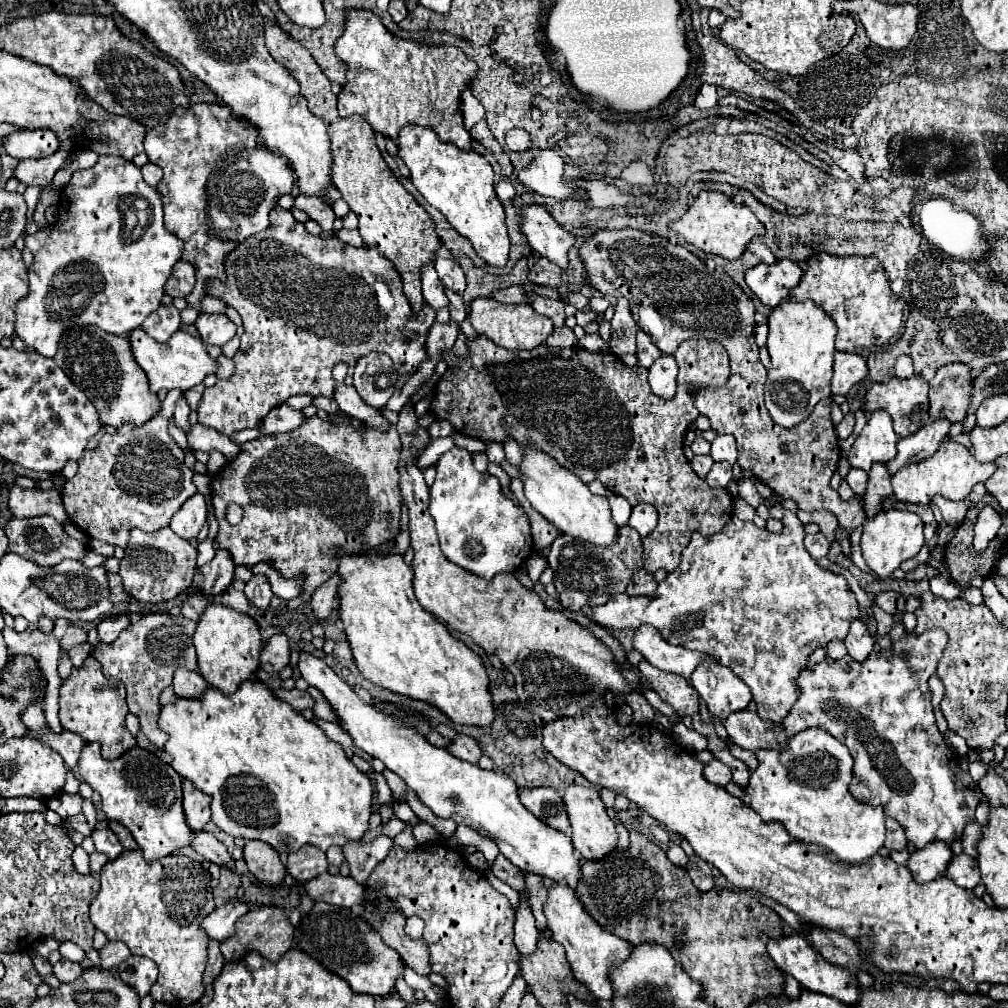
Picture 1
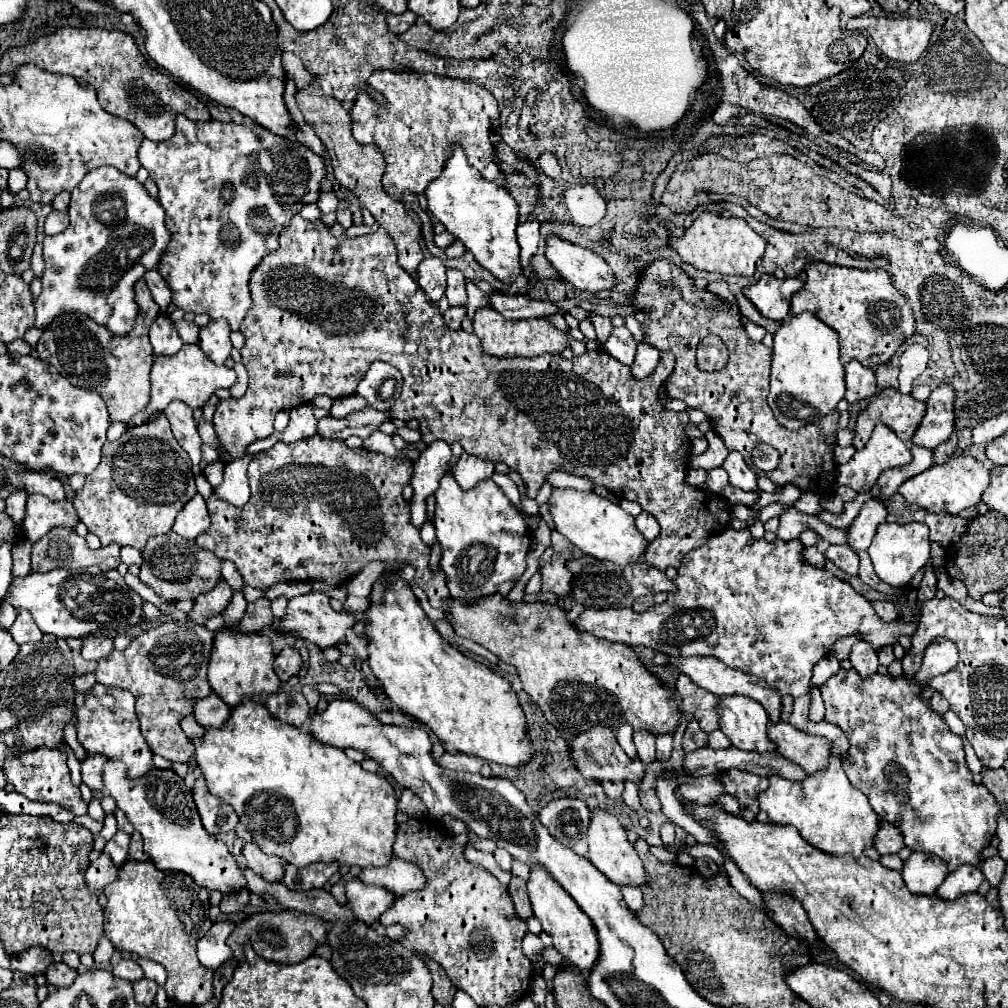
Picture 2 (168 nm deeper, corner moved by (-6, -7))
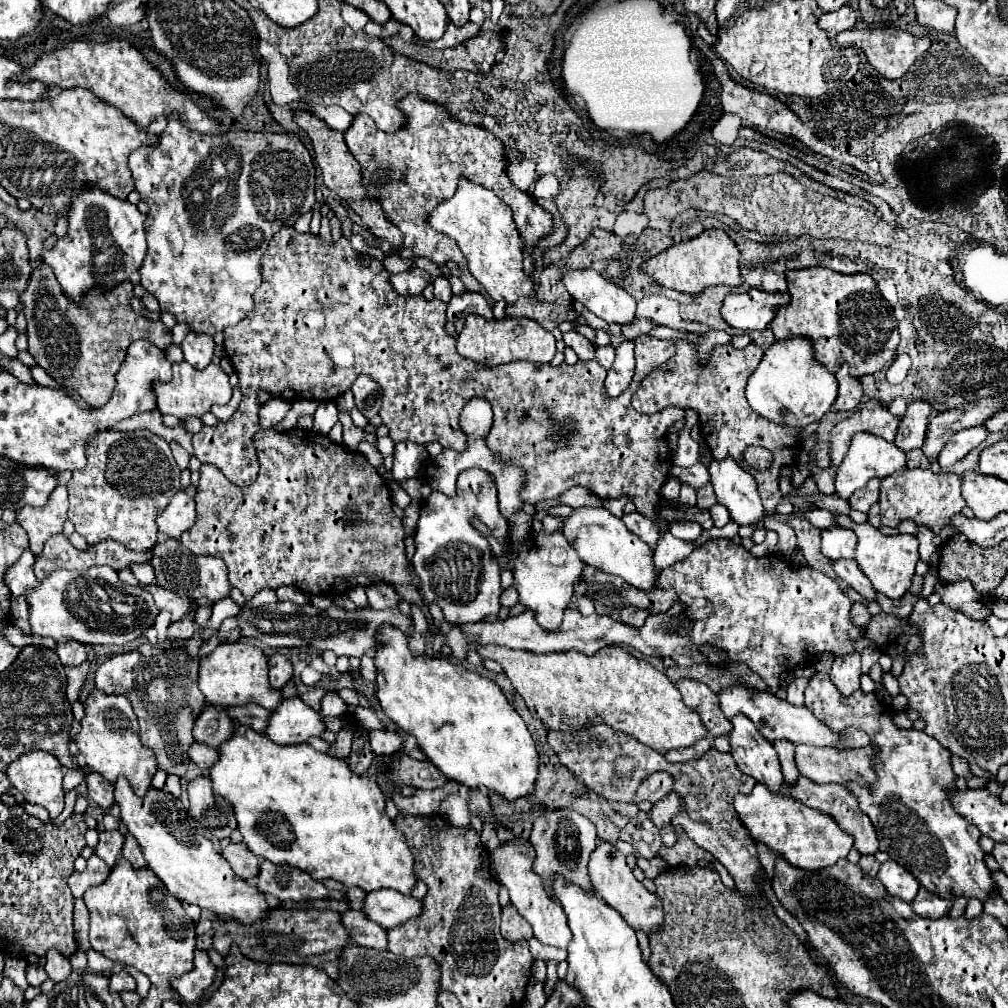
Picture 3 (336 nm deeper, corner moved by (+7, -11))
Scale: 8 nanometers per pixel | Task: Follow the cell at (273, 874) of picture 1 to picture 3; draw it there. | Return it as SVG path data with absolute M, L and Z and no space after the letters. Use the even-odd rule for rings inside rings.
M231 843L221 851L221 855L229 861L237 877L245 881L253 881L259 875L259 859L247 849L247 845Z

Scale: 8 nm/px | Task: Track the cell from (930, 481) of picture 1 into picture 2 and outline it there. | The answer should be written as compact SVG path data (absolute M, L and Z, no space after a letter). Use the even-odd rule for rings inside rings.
M962 453L958 457L950 457L942 465L932 465L932 469L904 481L898 487L898 493L908 503L916 503L918 507L922 507L930 513L940 513L942 505L946 505L948 511L952 515L956 515L968 507L974 507L980 501L984 489L988 487L988 481L990 481L990 471L984 467L984 463Z

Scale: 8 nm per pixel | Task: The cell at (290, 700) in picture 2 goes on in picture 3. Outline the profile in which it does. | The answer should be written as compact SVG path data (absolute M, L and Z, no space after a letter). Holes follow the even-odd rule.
M243 705L243 707L231 707L231 709L225 709L227 715L237 721L239 725L243 727L249 727L257 733L263 733L265 731L265 725L267 725L267 719L271 715L271 711L259 707L259 705Z

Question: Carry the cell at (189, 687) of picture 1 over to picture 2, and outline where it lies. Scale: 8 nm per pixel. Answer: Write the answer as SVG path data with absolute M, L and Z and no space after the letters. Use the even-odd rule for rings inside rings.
M210 693L208 697L200 697L194 701L194 717L202 727L222 727L222 723L228 719L230 707L216 697L216 693Z

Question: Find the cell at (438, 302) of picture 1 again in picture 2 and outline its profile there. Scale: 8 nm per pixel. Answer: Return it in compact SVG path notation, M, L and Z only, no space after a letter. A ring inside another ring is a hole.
M438 257L424 259L418 265L418 285L434 303L442 299L446 289L446 267Z

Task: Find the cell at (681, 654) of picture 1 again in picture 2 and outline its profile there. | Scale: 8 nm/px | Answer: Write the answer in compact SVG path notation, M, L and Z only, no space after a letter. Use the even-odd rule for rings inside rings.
M668 657L668 665L672 669L680 669L680 673L688 675L696 685L700 685L702 689L722 697L722 695L746 695L756 699L770 715L772 723L780 721L780 695L776 689L768 687L764 681L758 681L756 677L748 675L748 673L740 673L728 665L724 665L720 659L716 657Z

